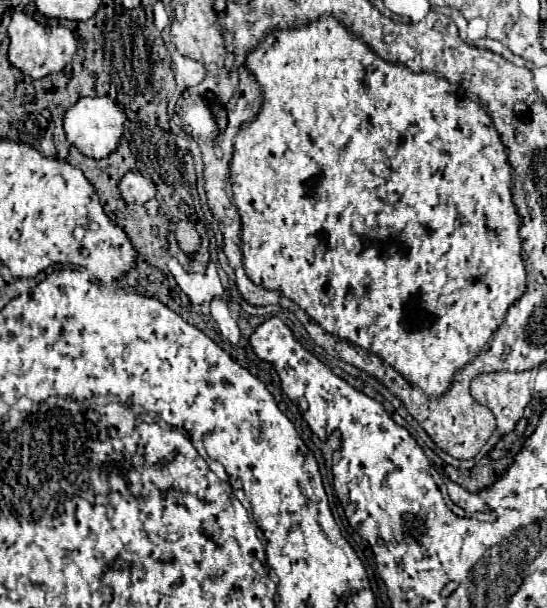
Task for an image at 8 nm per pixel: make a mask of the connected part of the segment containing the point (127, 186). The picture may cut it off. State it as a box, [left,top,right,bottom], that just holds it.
[119,173,155,205]

